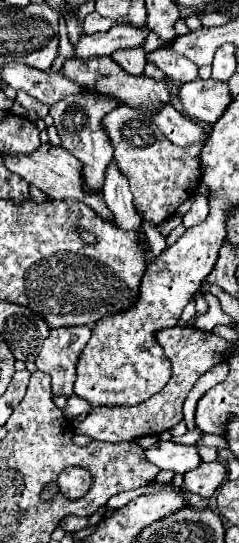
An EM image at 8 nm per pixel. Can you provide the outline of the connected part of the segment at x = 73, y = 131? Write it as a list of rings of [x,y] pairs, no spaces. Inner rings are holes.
[[[73,96],[73,98],[63,98],[61,102],[57,102],[49,108],[49,114],[55,118],[55,126],[59,130],[61,146],[85,164],[83,176],[85,176],[87,188],[101,188],[105,168],[107,168],[109,160],[113,158],[111,140],[109,140],[109,136],[105,136],[105,128],[101,122],[103,122],[103,116],[115,106],[117,106],[117,102],[113,102],[113,100],[91,100],[91,98]]]

